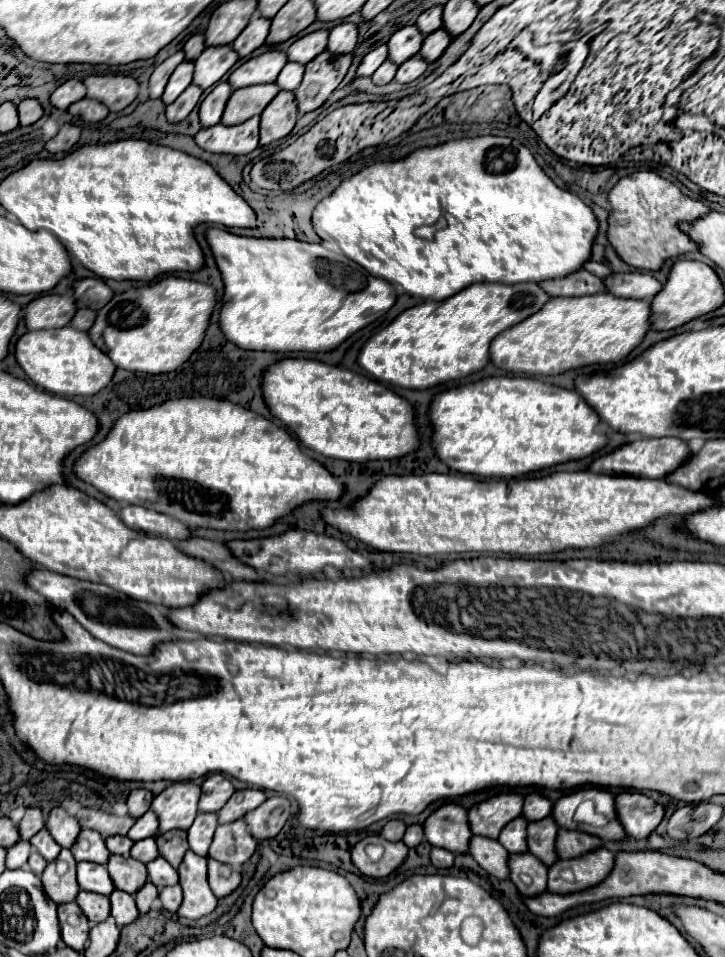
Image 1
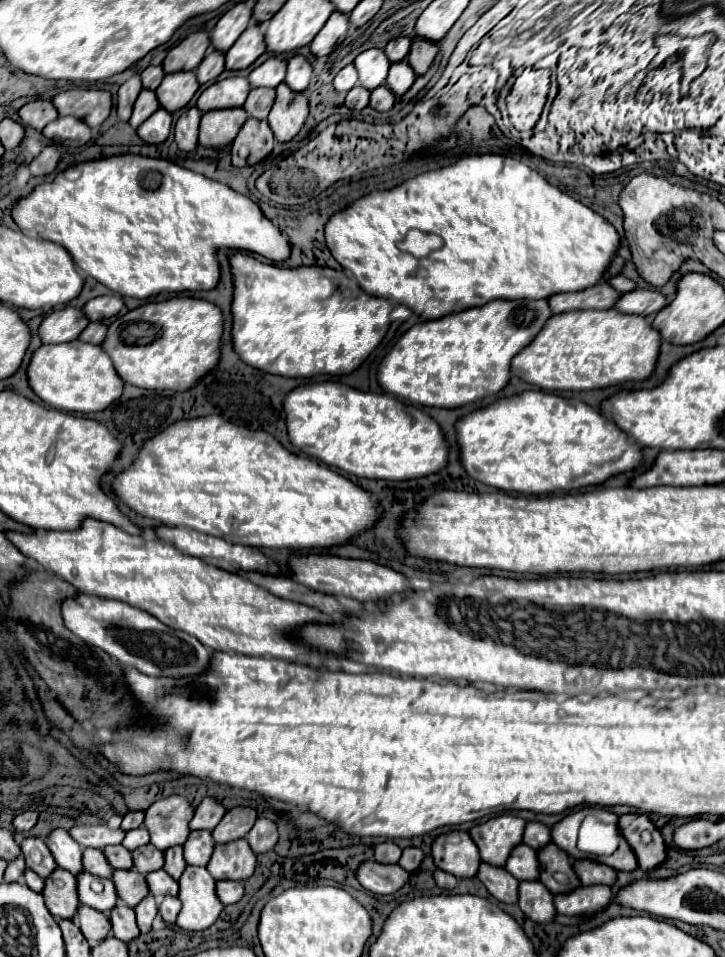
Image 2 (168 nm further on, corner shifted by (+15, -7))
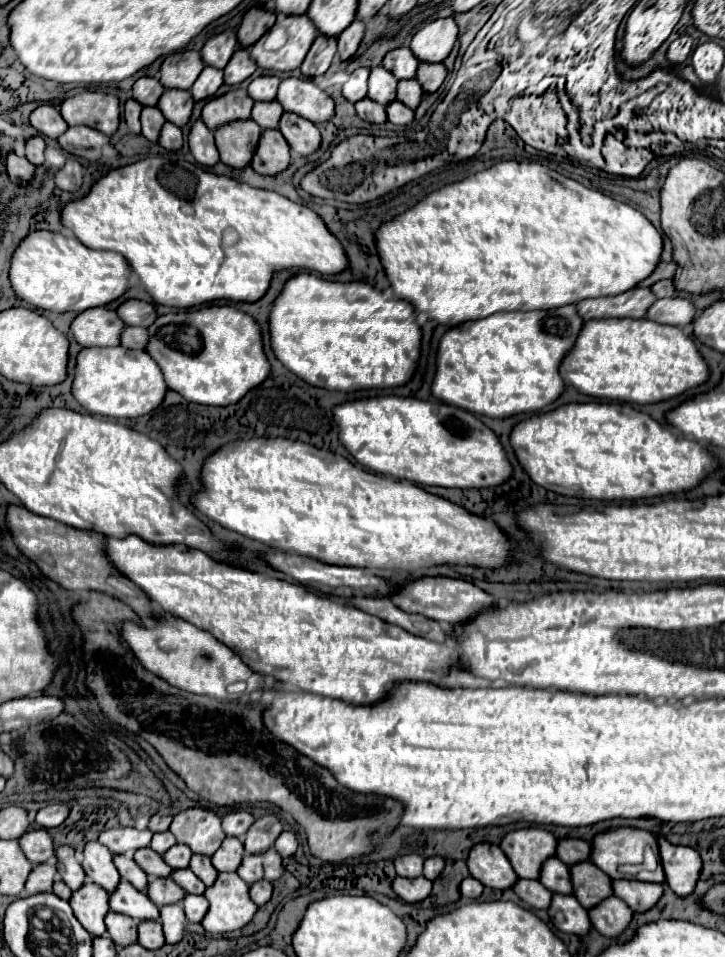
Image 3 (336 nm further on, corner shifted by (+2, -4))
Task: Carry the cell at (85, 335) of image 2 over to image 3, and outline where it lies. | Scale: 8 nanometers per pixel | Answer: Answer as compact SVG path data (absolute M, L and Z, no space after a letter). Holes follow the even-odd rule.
M128 326L122 334L122 346L126 346L126 348L146 350L146 342L148 342L148 330L146 328Z

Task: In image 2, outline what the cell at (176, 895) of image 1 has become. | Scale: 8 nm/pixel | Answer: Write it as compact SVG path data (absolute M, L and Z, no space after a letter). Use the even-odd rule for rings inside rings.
M165 897L161 903L159 903L159 917L165 921L165 923L175 923L175 917L181 909L181 903L177 897Z

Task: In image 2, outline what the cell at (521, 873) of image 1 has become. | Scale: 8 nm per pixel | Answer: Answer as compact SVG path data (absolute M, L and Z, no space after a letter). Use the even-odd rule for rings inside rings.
M519 881L519 893L517 905L529 919L537 923L553 921L557 913L553 907L553 897L551 891L541 885L541 881Z

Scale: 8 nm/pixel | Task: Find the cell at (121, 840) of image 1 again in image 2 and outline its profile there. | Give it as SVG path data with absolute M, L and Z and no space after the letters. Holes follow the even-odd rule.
M123 845L105 847L103 853L105 853L105 859L109 859L109 865L111 865L113 869L131 869L131 867L133 867L131 851L123 849Z

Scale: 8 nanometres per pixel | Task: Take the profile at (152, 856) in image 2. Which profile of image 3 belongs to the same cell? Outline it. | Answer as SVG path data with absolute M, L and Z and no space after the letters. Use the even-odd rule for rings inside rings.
M176 844L164 854L164 858L172 868L188 868L190 858L192 858L192 850L184 844Z

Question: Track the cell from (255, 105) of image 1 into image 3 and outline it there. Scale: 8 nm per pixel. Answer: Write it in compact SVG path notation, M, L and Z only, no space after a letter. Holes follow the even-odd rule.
M254 120L230 122L214 130L220 160L230 168L246 168L252 162L262 128Z

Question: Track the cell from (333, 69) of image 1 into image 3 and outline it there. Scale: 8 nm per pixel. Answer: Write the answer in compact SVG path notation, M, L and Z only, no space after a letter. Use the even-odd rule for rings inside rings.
M288 112L282 114L280 132L286 138L288 146L300 156L310 156L320 148L318 128L312 122L298 118L296 114L288 114Z

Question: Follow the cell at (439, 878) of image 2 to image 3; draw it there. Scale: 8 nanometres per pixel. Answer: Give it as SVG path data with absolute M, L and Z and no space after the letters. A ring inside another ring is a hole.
M468 876L468 878L462 880L460 892L462 892L462 896L466 896L466 898L478 898L478 896L482 896L482 892L484 892L484 884L478 882L476 878Z

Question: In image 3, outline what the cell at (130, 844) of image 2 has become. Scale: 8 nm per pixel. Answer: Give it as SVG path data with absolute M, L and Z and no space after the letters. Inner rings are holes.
M160 832L160 834L154 834L150 848L154 848L158 854L164 854L174 844L176 844L176 838L170 832Z

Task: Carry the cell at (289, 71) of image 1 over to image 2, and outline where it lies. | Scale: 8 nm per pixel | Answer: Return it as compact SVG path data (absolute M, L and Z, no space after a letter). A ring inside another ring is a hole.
M251 89L247 101L245 101L245 111L255 117L255 119L265 119L273 107L275 101L275 89Z

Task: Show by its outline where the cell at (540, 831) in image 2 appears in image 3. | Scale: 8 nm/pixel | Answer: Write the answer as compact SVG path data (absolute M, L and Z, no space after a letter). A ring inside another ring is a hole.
M560 840L556 856L570 866L570 862L584 862L590 860L592 844L584 840Z

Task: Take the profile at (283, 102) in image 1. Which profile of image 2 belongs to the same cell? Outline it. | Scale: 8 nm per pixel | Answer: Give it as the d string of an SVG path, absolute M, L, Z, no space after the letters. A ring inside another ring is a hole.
M249 117L233 141L231 161L237 167L255 165L265 155L271 153L273 143L275 143L275 139L269 129L269 123L265 119L257 121L257 119Z

